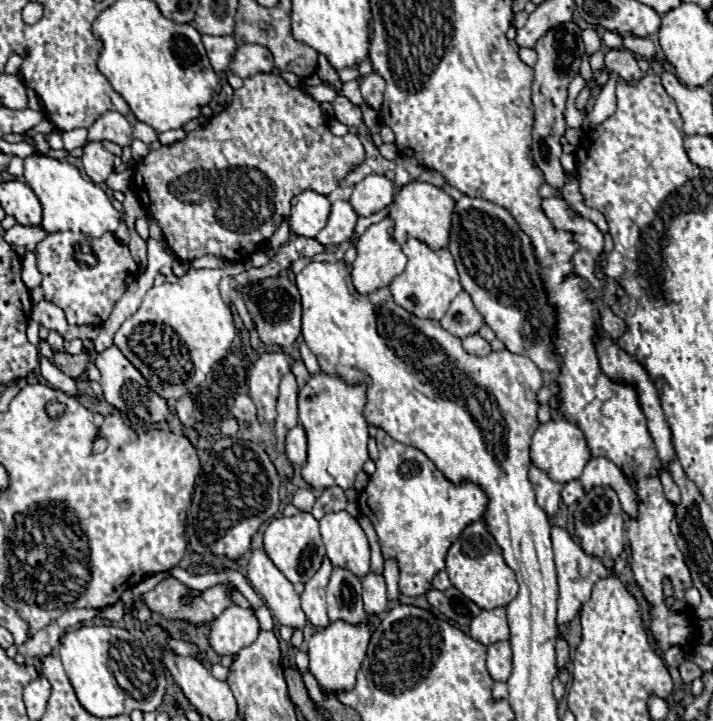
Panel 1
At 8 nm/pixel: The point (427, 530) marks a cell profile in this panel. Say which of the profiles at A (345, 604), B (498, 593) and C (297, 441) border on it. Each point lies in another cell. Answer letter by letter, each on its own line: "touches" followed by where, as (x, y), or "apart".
A: apart
B: touches (457, 539)
C: apart

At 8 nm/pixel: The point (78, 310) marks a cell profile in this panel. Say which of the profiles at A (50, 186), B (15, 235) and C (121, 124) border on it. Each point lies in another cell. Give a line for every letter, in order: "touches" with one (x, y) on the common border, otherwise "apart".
A: touches (82, 232)
B: touches (39, 242)
C: apart

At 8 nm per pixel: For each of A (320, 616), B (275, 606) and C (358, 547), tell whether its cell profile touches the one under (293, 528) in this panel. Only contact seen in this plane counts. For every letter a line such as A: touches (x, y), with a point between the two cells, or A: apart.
A: touches (317, 569)
B: touches (276, 566)
C: touches (321, 538)

